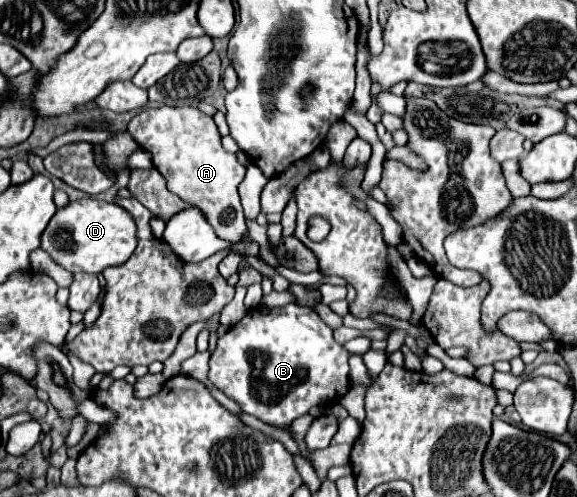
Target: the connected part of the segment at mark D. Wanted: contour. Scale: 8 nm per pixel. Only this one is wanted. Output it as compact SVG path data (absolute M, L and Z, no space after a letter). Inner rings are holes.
M82 198L76 202L70 202L66 208L58 208L50 224L46 226L42 234L42 250L50 254L50 258L60 264L62 268L70 272L88 272L88 274L100 274L108 266L120 266L124 264L132 252L136 250L136 224L128 210L124 210L118 204L96 200L96 198Z

